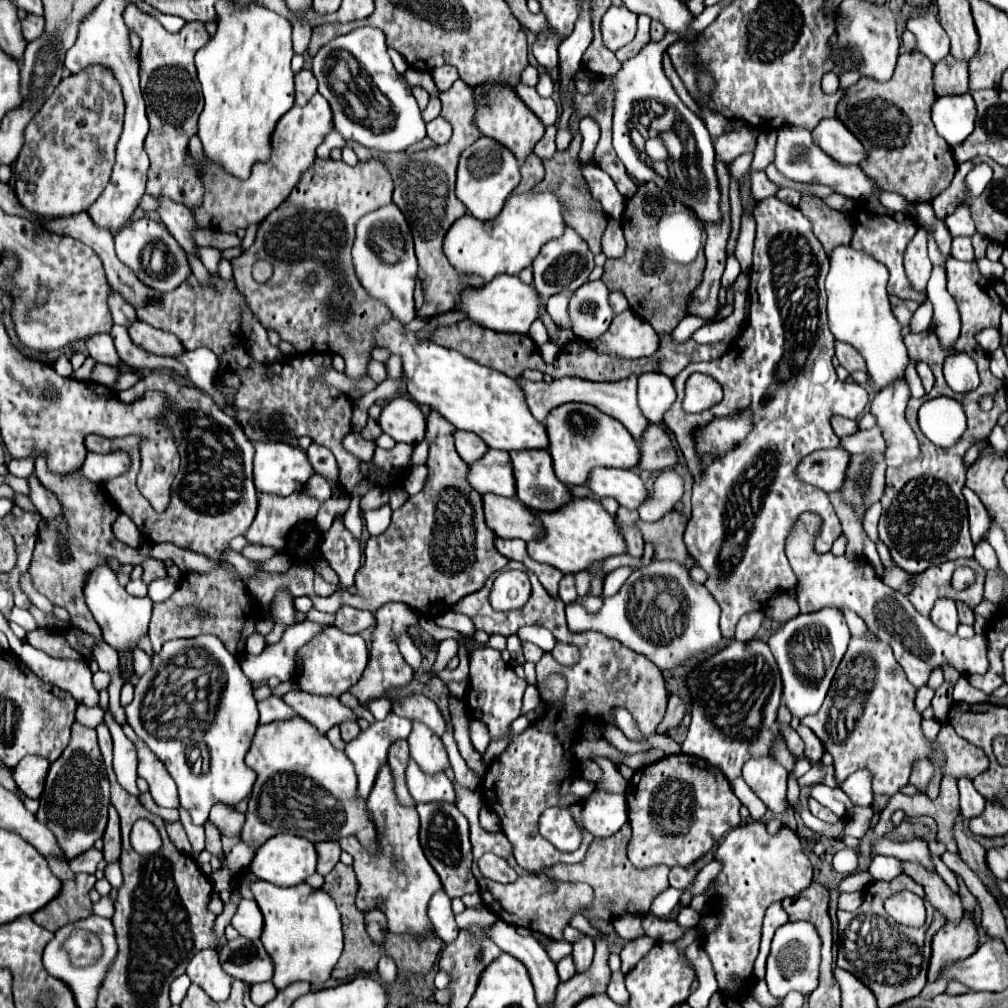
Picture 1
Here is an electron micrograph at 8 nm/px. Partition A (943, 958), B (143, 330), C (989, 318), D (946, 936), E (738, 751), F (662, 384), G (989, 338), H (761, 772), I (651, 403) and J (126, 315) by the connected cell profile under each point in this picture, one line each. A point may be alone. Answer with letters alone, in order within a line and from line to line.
A D
B
C
E
F I
G
H
J

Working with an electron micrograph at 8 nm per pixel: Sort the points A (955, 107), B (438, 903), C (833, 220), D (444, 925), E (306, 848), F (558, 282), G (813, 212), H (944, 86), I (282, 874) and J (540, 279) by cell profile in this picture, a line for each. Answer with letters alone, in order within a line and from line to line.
A
B D
C G
E I
F J
H

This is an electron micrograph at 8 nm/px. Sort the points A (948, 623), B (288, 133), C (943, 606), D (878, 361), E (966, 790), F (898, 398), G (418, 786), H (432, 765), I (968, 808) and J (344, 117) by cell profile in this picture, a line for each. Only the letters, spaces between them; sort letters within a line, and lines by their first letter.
A C
B
D
E I
F
G
H
J

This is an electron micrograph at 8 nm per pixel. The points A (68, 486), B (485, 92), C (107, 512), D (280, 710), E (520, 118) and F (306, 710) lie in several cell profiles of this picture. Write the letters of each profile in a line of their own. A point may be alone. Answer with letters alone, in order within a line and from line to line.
A C
B E
D
F

